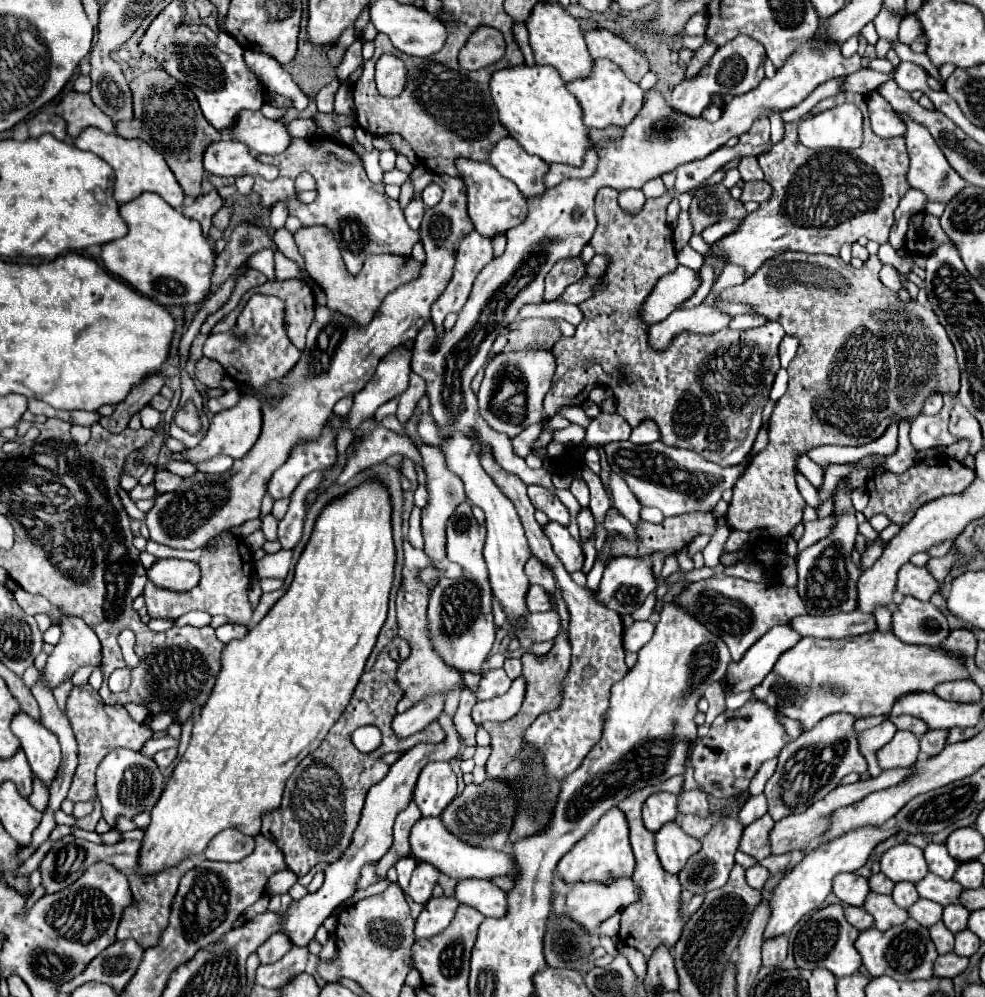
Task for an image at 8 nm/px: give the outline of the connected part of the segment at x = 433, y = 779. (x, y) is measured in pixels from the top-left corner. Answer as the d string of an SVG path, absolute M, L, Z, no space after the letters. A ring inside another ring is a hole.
M429 762L415 786L415 804L423 816L441 816L457 794L457 776L449 762Z

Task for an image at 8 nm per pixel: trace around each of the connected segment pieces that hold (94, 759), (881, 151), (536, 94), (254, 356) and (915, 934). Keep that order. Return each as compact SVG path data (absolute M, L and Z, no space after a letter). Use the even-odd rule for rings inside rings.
M89 684L81 688L73 688L67 698L67 718L71 722L77 746L79 746L79 766L75 770L71 788L69 788L69 800L73 802L85 802L93 798L93 786L95 786L95 770L99 762L115 748L129 748L139 750L149 738L151 728L147 724L139 724L131 720L127 710L123 706L107 706L101 702L99 692L95 692Z
M841 92L813 108L813 112L823 112L825 108L833 108L837 104L851 102L857 104L859 110L863 110L863 144L857 150L849 152L823 152L823 150L809 150L805 148L795 132L795 124L785 124L785 138L777 146L773 146L771 152L759 156L759 166L765 172L765 180L773 186L773 194L767 202L759 206L759 210L747 214L743 224L711 244L711 254L705 256L705 264L709 264L713 270L719 266L721 258L725 264L737 264L745 270L745 278L753 276L753 272L769 258L787 252L807 252L807 254L839 254L839 248L843 244L853 244L861 236L867 236L869 240L875 240L877 244L885 244L889 238L889 230L893 224L893 212L899 206L899 198L905 196L909 190L909 184L905 180L905 172L909 166L907 146L903 138L891 138L883 140L875 136L869 128L867 118L867 98L863 94L853 92Z
M521 64L497 70L491 76L489 90L499 112L499 122L525 148L525 152L539 156L547 164L561 162L581 166L589 144L587 126L581 120L581 106L577 104L577 98L567 92L565 82L553 66Z
M253 294L247 306L239 314L237 332L247 336L245 342L235 340L231 334L213 334L207 338L203 346L203 354L207 358L217 360L235 382L261 388L265 382L285 376L285 372L289 372L289 368L293 368L293 364L297 364L301 356L301 352L295 348L295 344L285 334L283 302L277 296Z
M909 918L905 924L893 926L887 932L881 932L877 928L863 930L855 942L855 948L861 954L863 966L871 976L891 976L895 980L921 980L921 978L929 980L933 978L933 962L937 960L939 954L953 952L953 944L955 936L943 922L937 922L927 930L925 926Z

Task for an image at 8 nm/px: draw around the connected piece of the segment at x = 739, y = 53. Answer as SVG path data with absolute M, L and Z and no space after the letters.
M737 36L715 52L711 62L701 70L701 74L697 78L683 80L679 86L673 88L673 92L669 96L669 106L679 114L699 118L701 112L707 108L709 96L713 92L739 96L739 94L749 92L751 88L757 88L757 84L765 78L765 70L763 70L765 58L767 58L765 48L757 40L753 40L751 36Z

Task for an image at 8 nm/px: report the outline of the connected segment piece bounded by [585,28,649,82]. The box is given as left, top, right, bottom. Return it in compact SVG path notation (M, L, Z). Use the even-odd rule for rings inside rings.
M605 28L585 32L585 42L593 58L609 58L633 82L639 82L643 74L649 72L649 62L629 42Z

